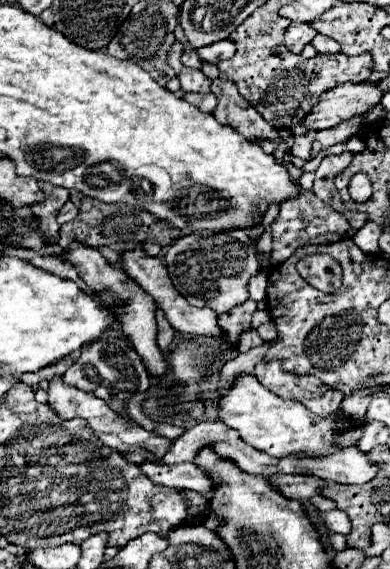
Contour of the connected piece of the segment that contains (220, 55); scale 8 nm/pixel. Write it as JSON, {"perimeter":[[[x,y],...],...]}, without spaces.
{"perimeter":[[[224,39],[224,41],[218,41],[214,45],[206,45],[206,47],[200,47],[198,49],[198,55],[202,61],[206,63],[212,63],[212,65],[218,65],[220,61],[224,59],[230,59],[236,51],[236,45],[230,41],[230,39]]]}

